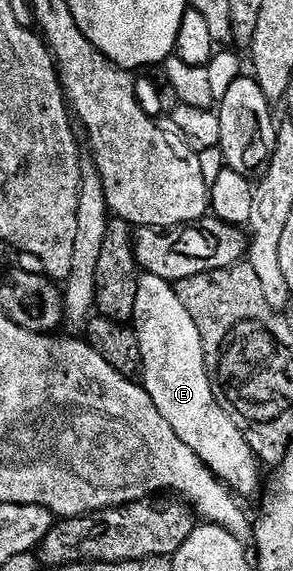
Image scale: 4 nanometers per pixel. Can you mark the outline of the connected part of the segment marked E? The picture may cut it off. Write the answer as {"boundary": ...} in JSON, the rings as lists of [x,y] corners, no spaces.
{"boundary":[[[140,274],[133,326],[139,332],[143,354],[141,386],[149,393],[153,405],[157,405],[157,413],[173,425],[173,433],[177,433],[177,437],[181,437],[181,441],[185,441],[185,445],[189,445],[236,496],[258,496],[261,491],[259,459],[245,441],[241,429],[233,425],[233,417],[229,417],[213,397],[197,321],[193,321],[189,309],[181,305],[181,297],[177,297],[173,284],[161,277]]]}

